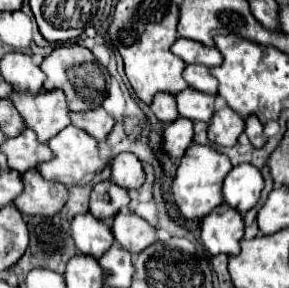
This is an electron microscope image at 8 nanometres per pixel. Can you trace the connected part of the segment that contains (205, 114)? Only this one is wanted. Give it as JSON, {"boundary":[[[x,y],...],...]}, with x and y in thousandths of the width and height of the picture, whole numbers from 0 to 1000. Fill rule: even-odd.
{"boundary":[[[657,302],[609,330],[609,358],[616,358],[616,399],[657,420],[727,420],[740,392],[740,337],[706,330]]]}

